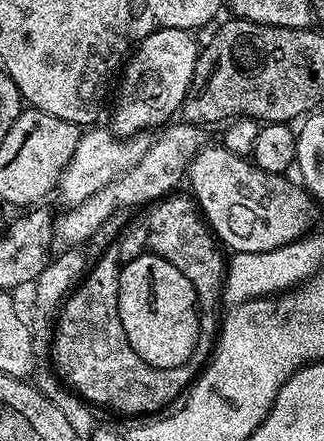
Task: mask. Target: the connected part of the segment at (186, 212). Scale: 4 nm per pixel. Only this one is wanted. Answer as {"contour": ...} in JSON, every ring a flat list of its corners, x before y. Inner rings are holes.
{"contour":[[186,193,178,194,142,207,136,213,139,215,124,228,118,249,161,256,169,260,173,268,181,268,181,272,191,279,195,298,199,301,197,348,181,368,153,368,145,364,137,352,133,352,125,336,125,328,122,326,120,330,115,330,115,318,119,310,60,309,57,314,59,323,55,326,55,342,53,338,49,346,49,355,55,361,53,370,78,397,92,407,104,406,119,414,158,415,172,405,170,402,179,393,182,395,194,383,213,353,213,343,217,338,215,313,221,307,225,281,225,254,219,239,203,217,199,203]]}

